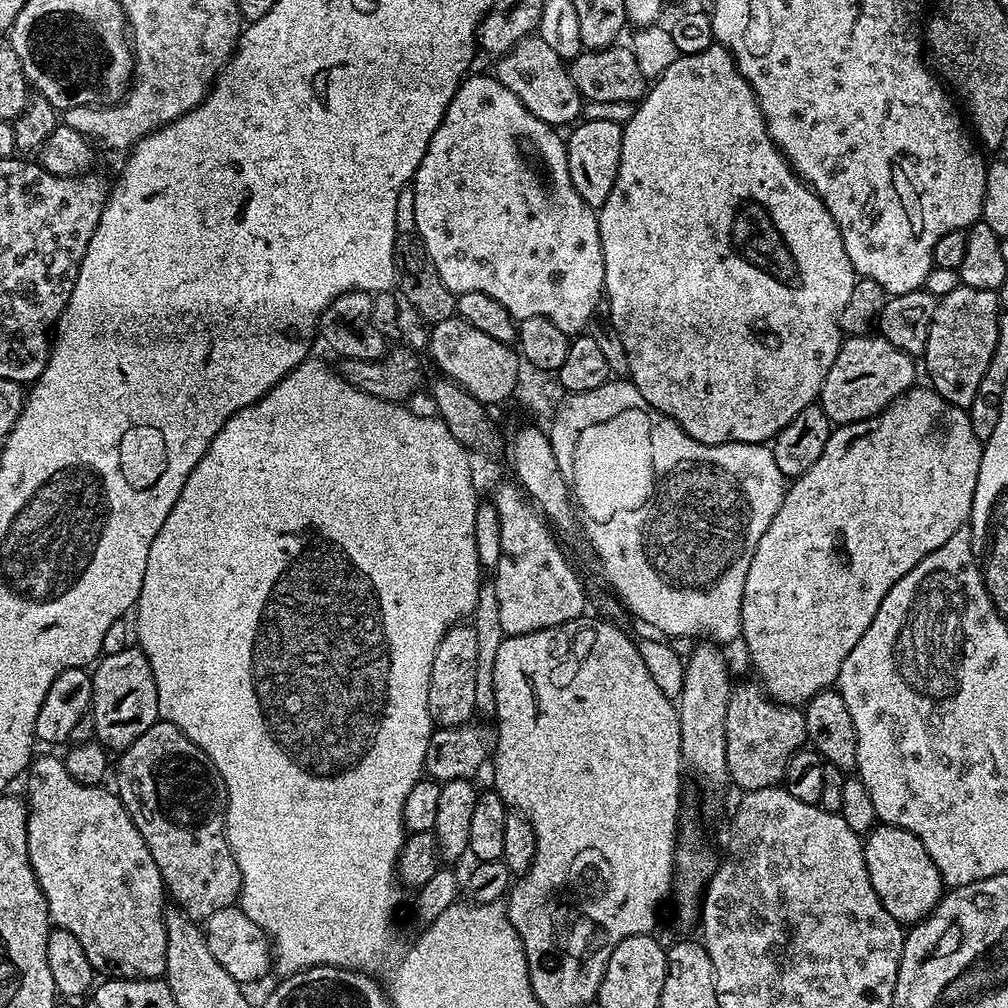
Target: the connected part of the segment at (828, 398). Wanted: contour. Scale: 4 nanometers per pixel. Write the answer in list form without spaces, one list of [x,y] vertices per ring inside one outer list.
[[[869,334],[867,336],[848,336],[841,343],[838,358],[826,374],[820,391],[820,408],[833,425],[853,424],[877,416],[886,406],[890,406],[909,388],[917,383],[917,361],[894,346],[885,336]]]

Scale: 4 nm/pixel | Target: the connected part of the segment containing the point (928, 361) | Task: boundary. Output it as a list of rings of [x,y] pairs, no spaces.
[[[959,286],[937,299],[934,326],[930,326],[930,342],[926,342],[922,368],[928,371],[927,383],[946,402],[965,410],[974,402],[986,366],[990,366],[990,358],[994,358],[1001,311],[999,295],[986,290]]]

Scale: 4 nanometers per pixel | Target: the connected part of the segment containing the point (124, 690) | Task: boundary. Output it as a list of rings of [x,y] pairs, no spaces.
[[[127,646],[118,654],[105,655],[95,668],[91,673],[90,709],[90,715],[96,723],[95,739],[109,750],[123,750],[142,738],[142,734],[146,734],[146,730],[150,730],[150,726],[160,720],[158,690],[154,674],[150,670],[150,662],[139,647]]]

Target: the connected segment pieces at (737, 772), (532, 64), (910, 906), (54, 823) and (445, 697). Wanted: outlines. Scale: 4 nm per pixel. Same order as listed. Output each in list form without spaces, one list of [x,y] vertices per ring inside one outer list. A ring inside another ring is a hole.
[[[737,683],[726,706],[726,762],[731,783],[744,792],[771,788],[788,759],[805,747],[806,718],[799,707],[772,699],[759,683]]]
[[[538,34],[519,40],[495,64],[496,79],[502,82],[502,86],[506,86],[506,90],[510,90],[510,94],[520,99],[522,106],[526,106],[534,118],[553,126],[561,126],[560,124],[568,123],[571,125],[581,115],[582,97],[574,86],[565,61],[554,54],[554,50],[550,50],[550,46],[546,46]]]
[[[877,823],[863,837],[862,843],[870,886],[874,886],[874,894],[878,894],[882,906],[886,906],[886,910],[899,924],[911,926],[935,911],[940,897],[946,891],[946,885],[930,854],[926,854],[926,846],[922,846],[922,842],[914,838],[914,834],[898,826]]]
[[[37,755],[26,769],[27,776],[30,866],[48,903],[51,923],[78,938],[82,950],[86,950],[86,958],[90,958],[90,966],[97,973],[126,980],[163,977],[166,970],[164,879],[119,795],[112,790],[107,792],[104,786],[78,782],[64,769],[59,755]]]
[[[468,622],[452,625],[442,642],[438,642],[438,650],[434,654],[434,666],[430,670],[428,683],[428,714],[431,723],[442,728],[457,728],[460,724],[469,723],[476,708],[476,663],[480,660],[480,640],[470,625]]]

